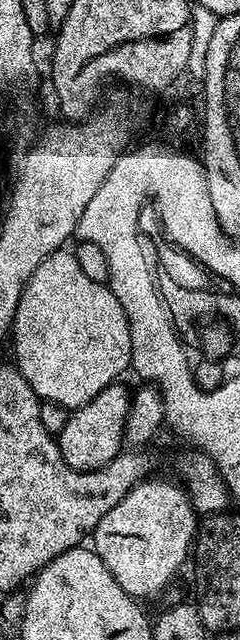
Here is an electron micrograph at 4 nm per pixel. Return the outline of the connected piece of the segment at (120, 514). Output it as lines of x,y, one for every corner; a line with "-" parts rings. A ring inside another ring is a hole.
148,479
140,481
97,523
93,534
93,548
95,554
103,560
105,567
121,583
121,587
129,596
136,599
143,597
155,597
175,576
179,573
179,568
183,564
188,564
189,554
193,549
193,542
197,532
197,514
195,508
191,506
191,500
187,498
187,491
182,485
171,481
155,481

